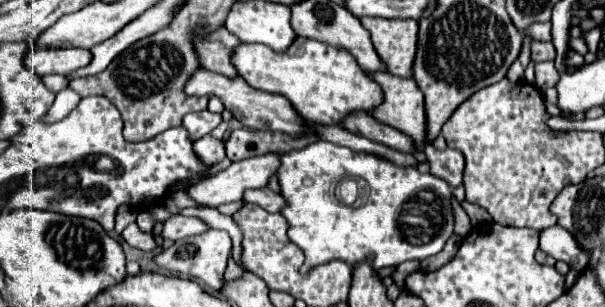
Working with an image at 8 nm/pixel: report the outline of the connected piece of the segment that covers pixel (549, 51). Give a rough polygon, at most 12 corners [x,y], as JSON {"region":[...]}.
{"region":[[532,42],[532,60],[556,58],[552,42]]}

